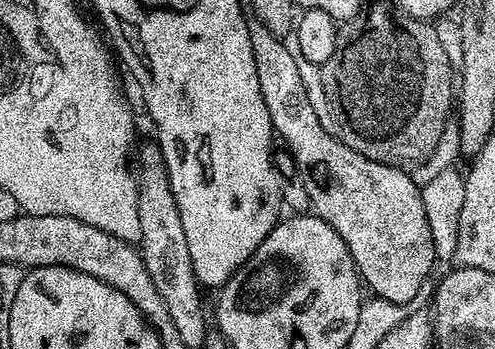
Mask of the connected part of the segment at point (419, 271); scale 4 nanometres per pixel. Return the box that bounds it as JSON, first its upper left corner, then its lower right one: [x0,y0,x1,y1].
[259,43,437,305]

